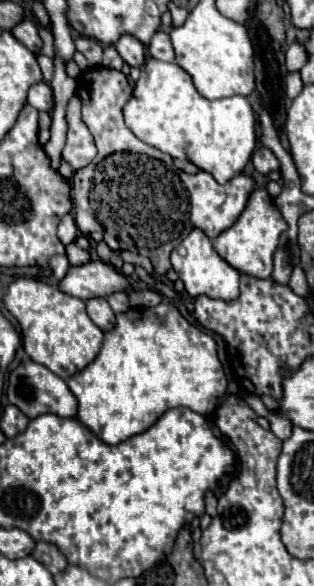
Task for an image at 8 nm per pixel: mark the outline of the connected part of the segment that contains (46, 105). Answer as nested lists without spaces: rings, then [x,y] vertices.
[[[45,82],[35,84],[35,86],[29,90],[27,102],[29,102],[33,108],[37,108],[37,110],[51,112],[51,110],[53,110],[53,92],[51,92],[49,84],[45,84]]]

